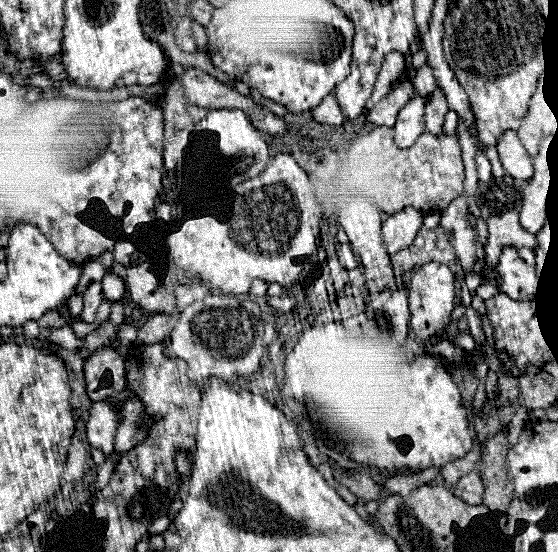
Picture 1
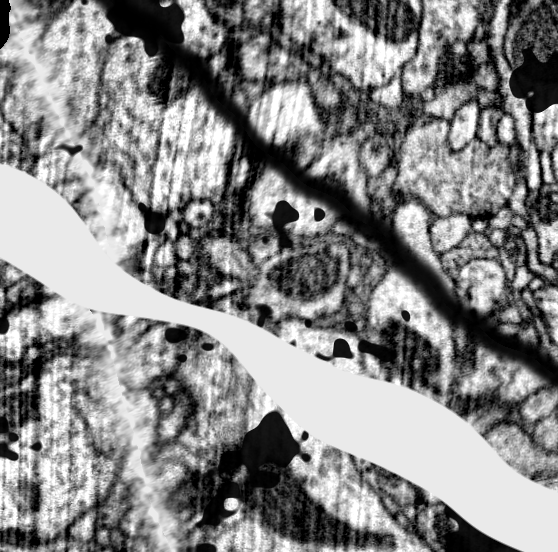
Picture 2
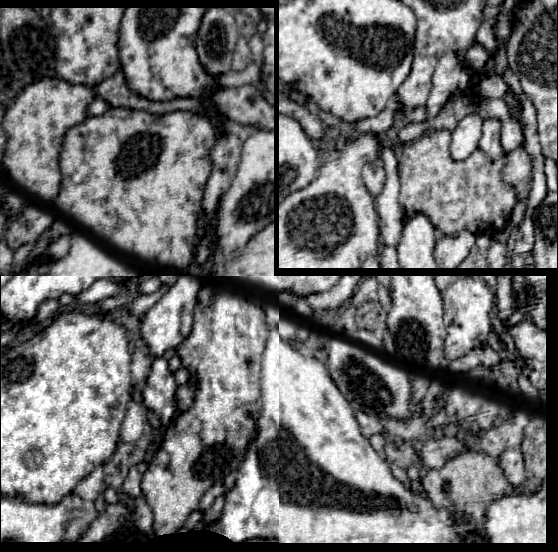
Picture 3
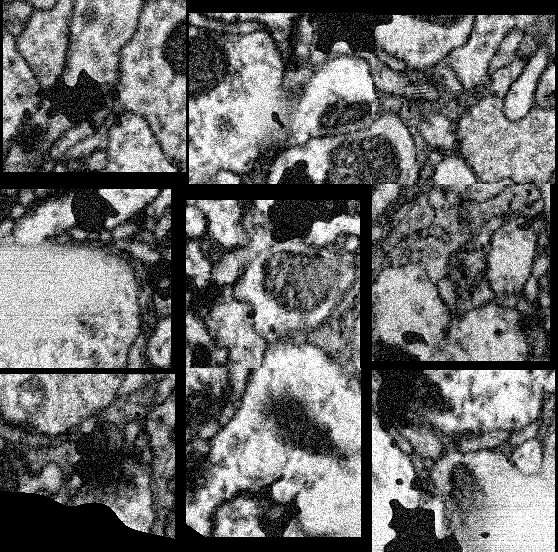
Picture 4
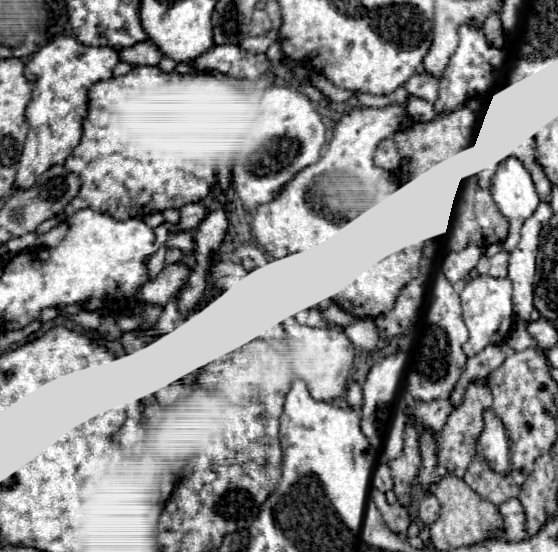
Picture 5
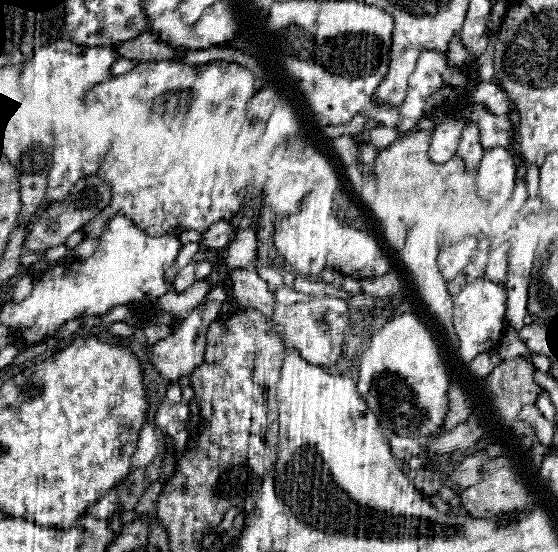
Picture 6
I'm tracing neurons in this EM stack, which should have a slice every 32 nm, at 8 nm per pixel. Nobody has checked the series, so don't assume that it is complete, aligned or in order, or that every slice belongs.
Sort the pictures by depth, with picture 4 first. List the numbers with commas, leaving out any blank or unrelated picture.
4, 1, 2, 3, 6, 5

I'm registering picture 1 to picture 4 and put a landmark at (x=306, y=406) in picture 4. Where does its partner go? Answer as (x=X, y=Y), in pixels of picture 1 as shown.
(x=252, y=486)

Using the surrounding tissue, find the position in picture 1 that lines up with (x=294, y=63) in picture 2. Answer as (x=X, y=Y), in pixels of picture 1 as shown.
(x=227, y=94)

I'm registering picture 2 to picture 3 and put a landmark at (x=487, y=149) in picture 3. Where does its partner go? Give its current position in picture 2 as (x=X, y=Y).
(x=484, y=142)

